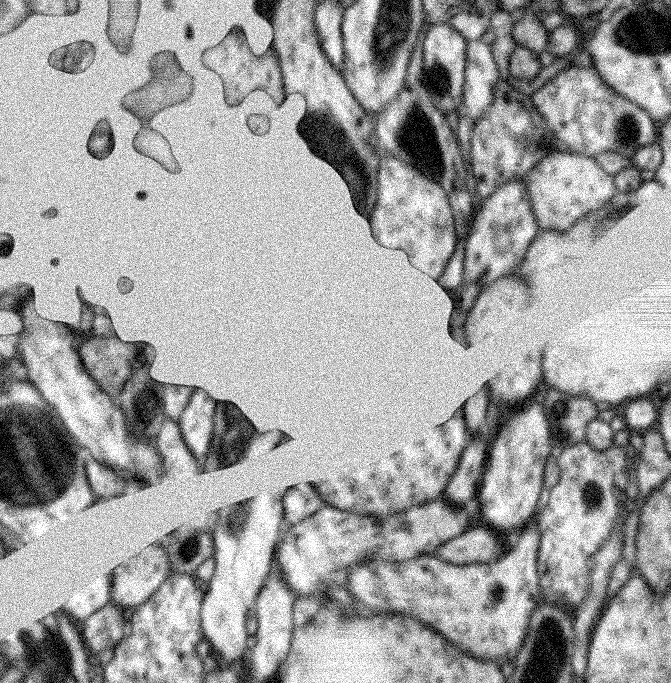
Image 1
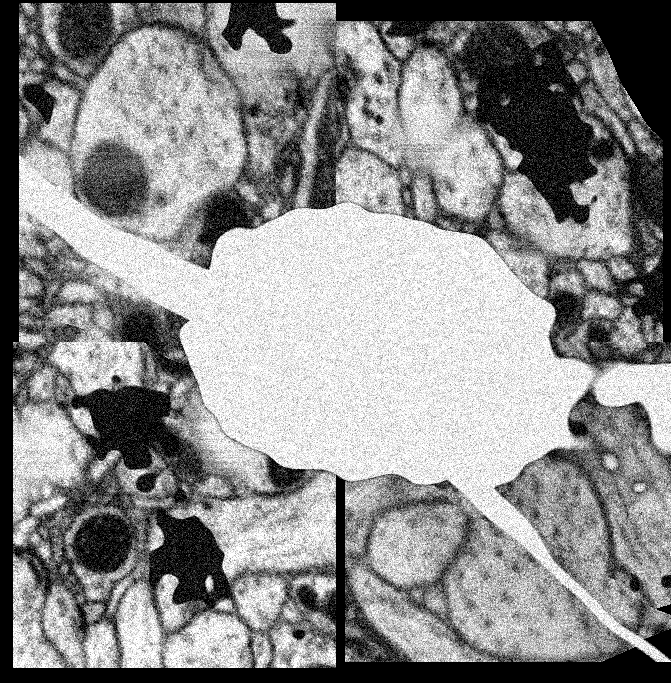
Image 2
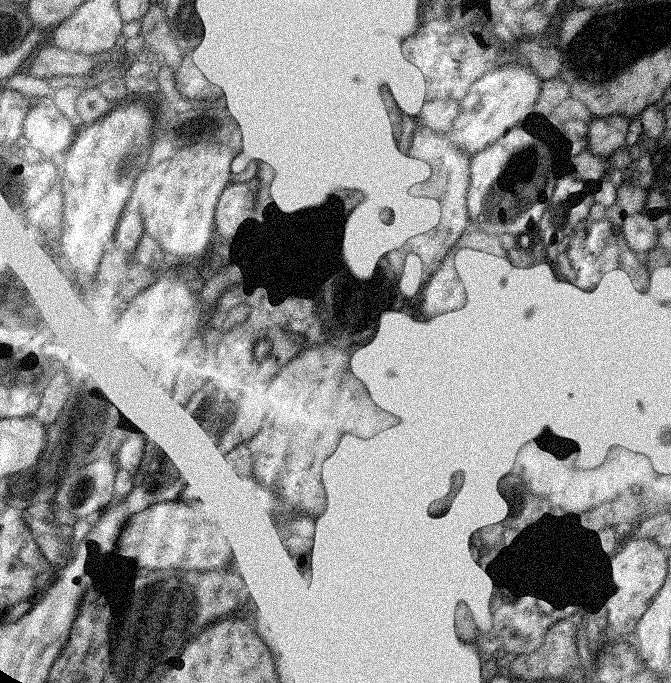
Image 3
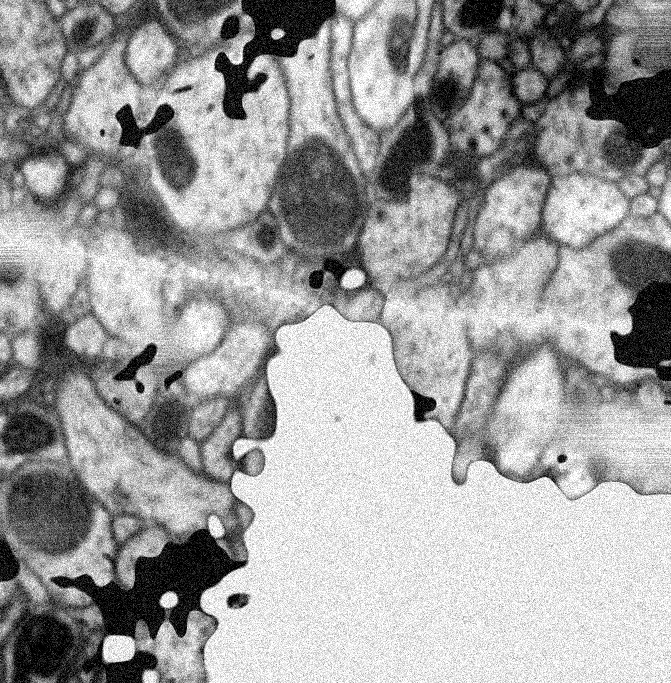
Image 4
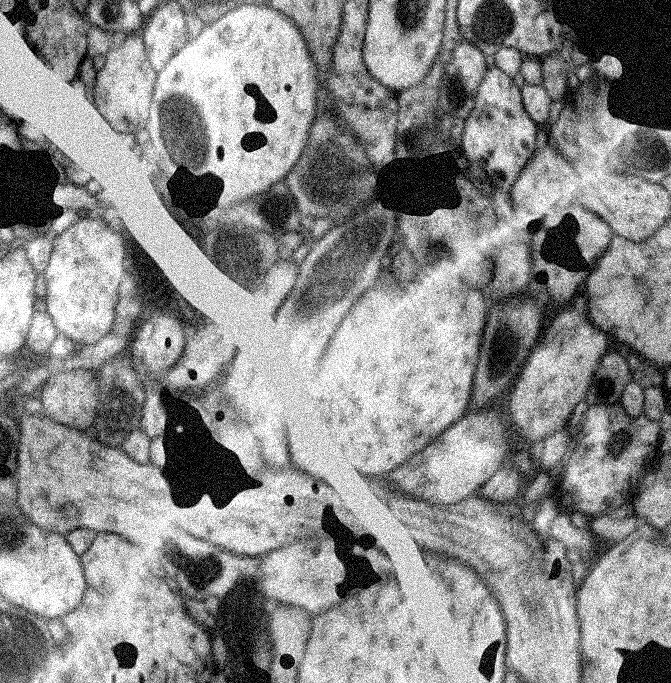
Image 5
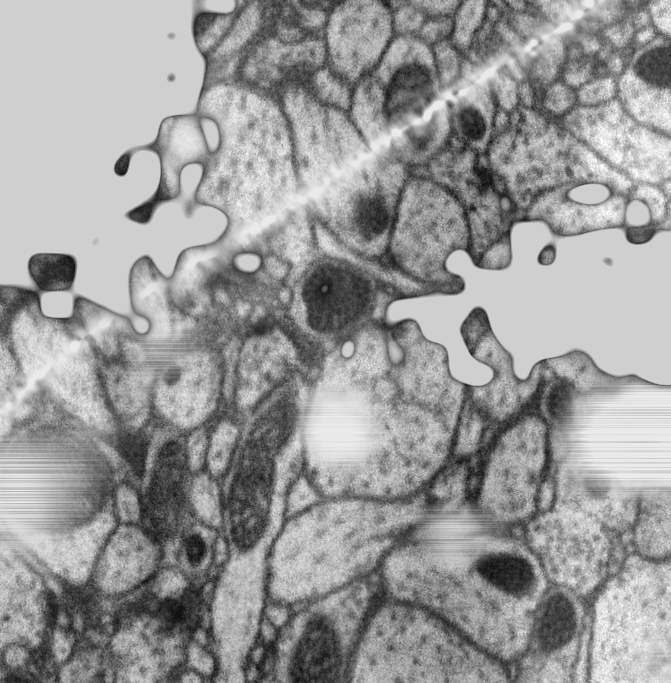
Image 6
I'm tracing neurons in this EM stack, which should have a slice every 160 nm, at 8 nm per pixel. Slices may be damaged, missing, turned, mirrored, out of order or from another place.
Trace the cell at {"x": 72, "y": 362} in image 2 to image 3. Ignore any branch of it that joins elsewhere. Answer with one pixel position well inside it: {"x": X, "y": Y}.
{"x": 179, "y": 196}

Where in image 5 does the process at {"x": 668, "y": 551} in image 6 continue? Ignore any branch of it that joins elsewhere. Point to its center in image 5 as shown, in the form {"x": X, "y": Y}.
{"x": 667, "y": 500}

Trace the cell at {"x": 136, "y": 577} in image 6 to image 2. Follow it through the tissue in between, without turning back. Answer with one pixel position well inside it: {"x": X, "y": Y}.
{"x": 259, "y": 598}

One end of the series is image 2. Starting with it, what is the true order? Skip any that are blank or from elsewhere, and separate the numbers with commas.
2, 5, 4, 1, 6, 3

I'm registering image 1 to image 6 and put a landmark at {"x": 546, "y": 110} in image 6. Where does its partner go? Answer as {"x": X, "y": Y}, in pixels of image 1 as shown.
{"x": 518, "y": 79}

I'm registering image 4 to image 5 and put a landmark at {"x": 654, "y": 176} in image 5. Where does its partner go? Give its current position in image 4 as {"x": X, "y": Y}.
{"x": 623, "y": 179}

